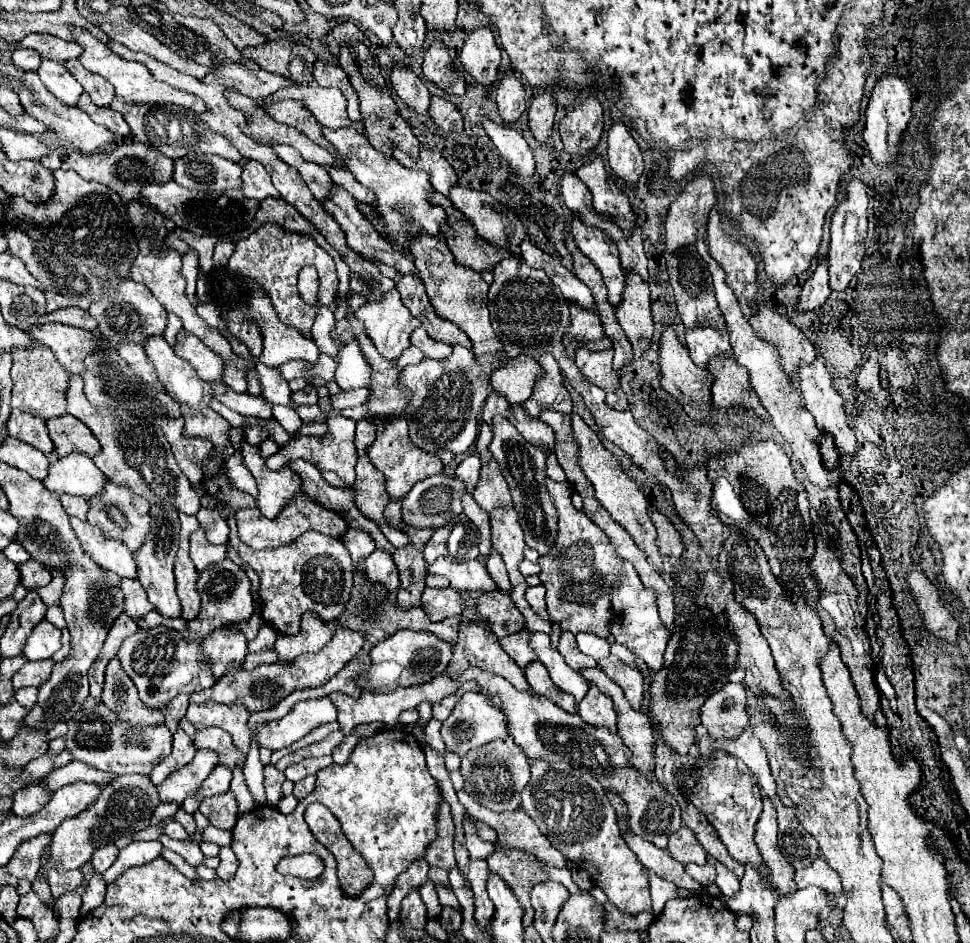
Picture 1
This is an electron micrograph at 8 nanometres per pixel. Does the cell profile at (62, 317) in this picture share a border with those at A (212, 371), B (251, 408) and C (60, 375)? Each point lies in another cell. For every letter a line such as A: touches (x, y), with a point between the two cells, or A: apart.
A: apart
B: apart
C: apart

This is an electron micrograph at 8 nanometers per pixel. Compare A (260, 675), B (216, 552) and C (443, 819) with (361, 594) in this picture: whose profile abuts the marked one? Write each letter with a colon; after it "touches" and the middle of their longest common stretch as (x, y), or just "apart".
A: touches (354, 629)
B: apart
C: apart

